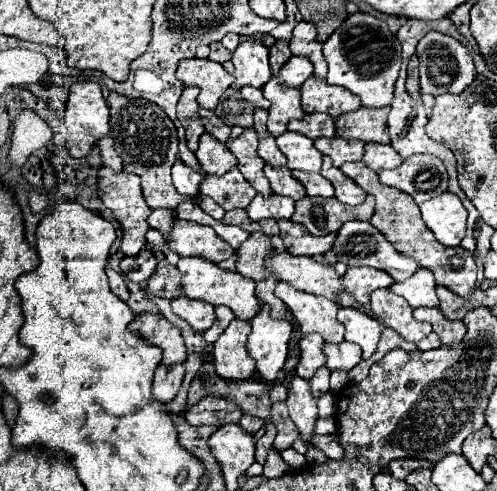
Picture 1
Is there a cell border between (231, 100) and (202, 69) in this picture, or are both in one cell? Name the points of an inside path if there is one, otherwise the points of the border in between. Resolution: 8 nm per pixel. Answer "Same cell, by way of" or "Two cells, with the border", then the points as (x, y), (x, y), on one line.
Two cells, with the border (215, 111), (215, 108), (217, 107), (217, 104), (219, 103), (221, 96), (230, 87), (232, 87)

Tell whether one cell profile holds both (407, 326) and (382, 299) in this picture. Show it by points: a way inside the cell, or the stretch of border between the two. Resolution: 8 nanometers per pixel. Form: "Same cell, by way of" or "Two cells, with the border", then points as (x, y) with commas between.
Same cell, by way of (395, 314)

